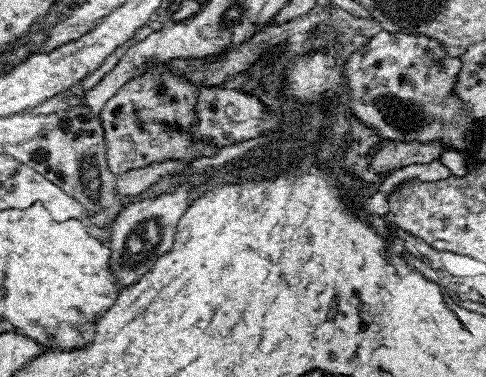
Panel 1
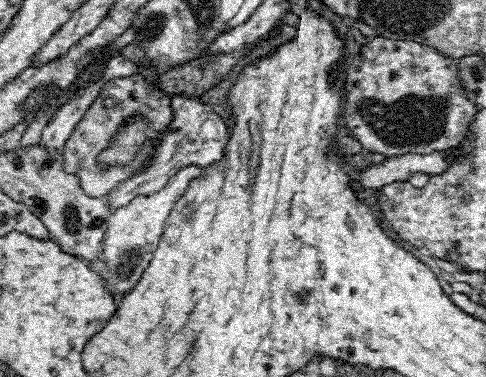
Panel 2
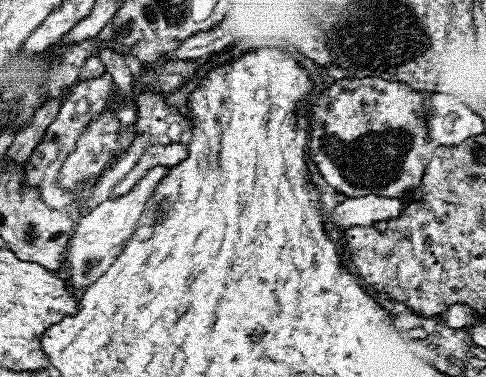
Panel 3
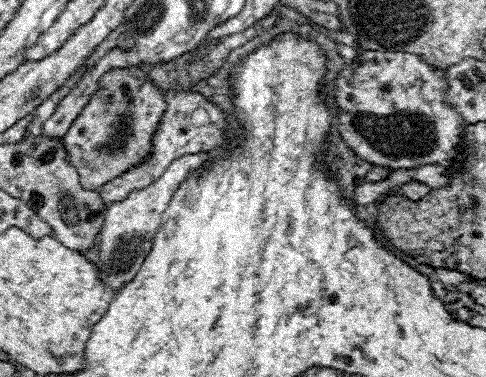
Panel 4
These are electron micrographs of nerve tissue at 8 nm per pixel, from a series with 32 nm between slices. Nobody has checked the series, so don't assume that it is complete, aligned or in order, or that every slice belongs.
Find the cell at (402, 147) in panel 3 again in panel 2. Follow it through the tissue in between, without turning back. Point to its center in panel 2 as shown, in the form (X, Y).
(403, 97)

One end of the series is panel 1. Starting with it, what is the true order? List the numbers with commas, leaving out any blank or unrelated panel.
1, 4, 2, 3

